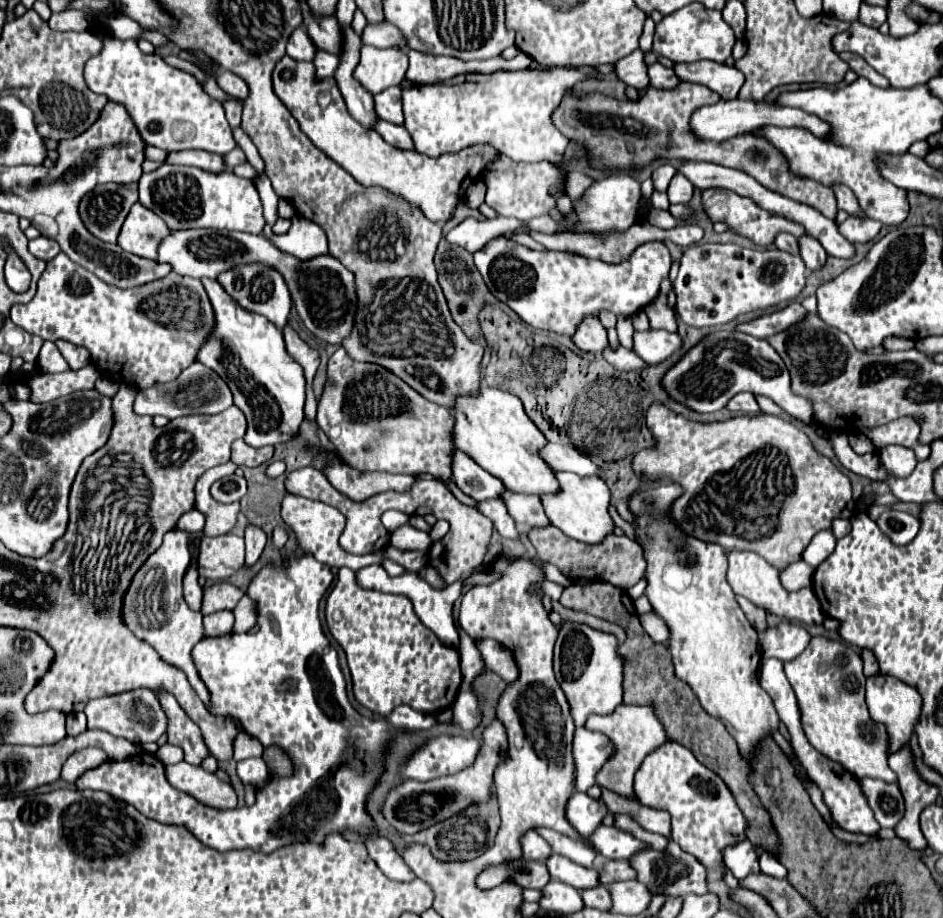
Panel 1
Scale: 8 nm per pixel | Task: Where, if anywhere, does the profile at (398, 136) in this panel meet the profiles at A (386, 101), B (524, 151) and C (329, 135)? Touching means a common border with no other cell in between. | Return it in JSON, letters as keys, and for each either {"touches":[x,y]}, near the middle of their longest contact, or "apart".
{"A":{"touches":[389,122]},"B":{"touches":[410,136]},"C":{"touches":[388,142]}}

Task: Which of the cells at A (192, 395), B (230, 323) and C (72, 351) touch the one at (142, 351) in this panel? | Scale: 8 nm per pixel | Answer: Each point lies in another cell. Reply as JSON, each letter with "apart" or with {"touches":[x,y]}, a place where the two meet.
{"A":{"touches":[169,380]},"B":{"touches":[213,316]},"C":{"touches":[77,345]}}

